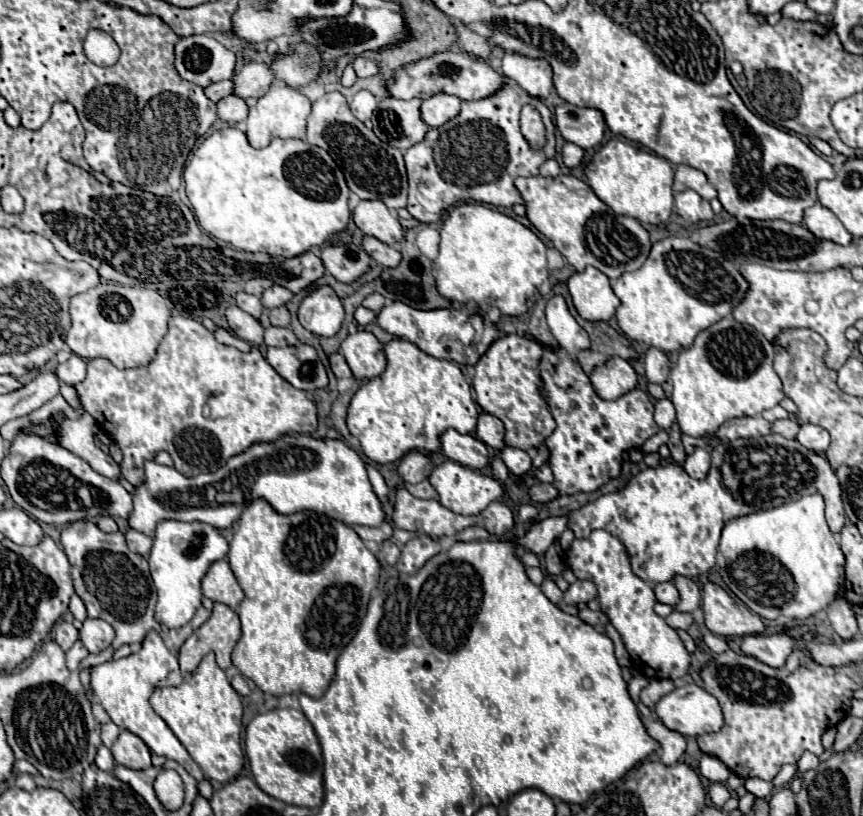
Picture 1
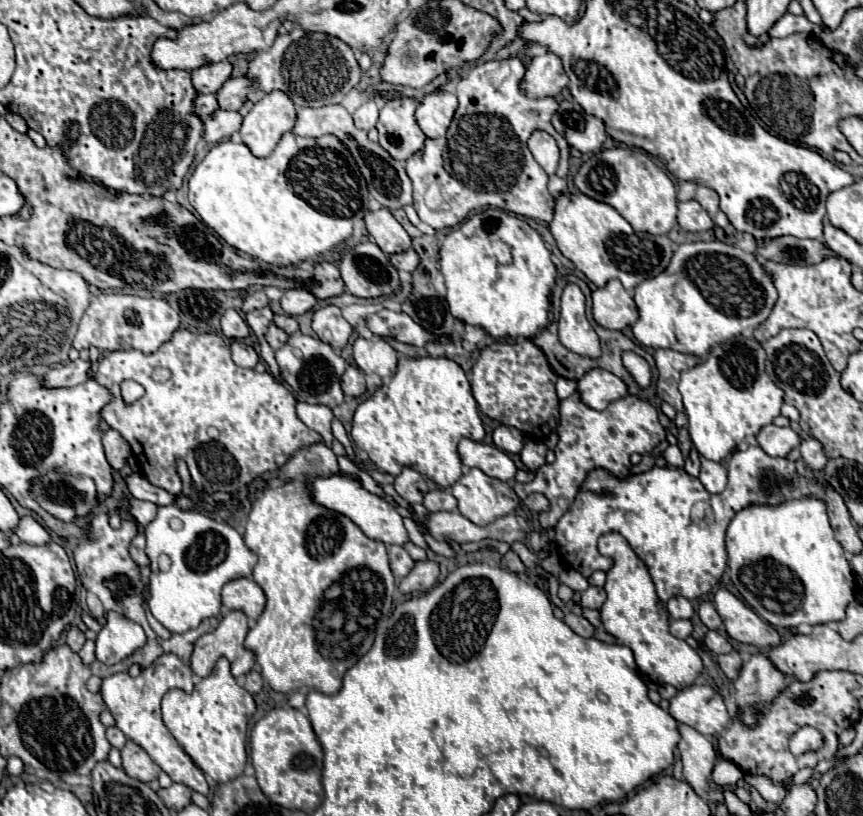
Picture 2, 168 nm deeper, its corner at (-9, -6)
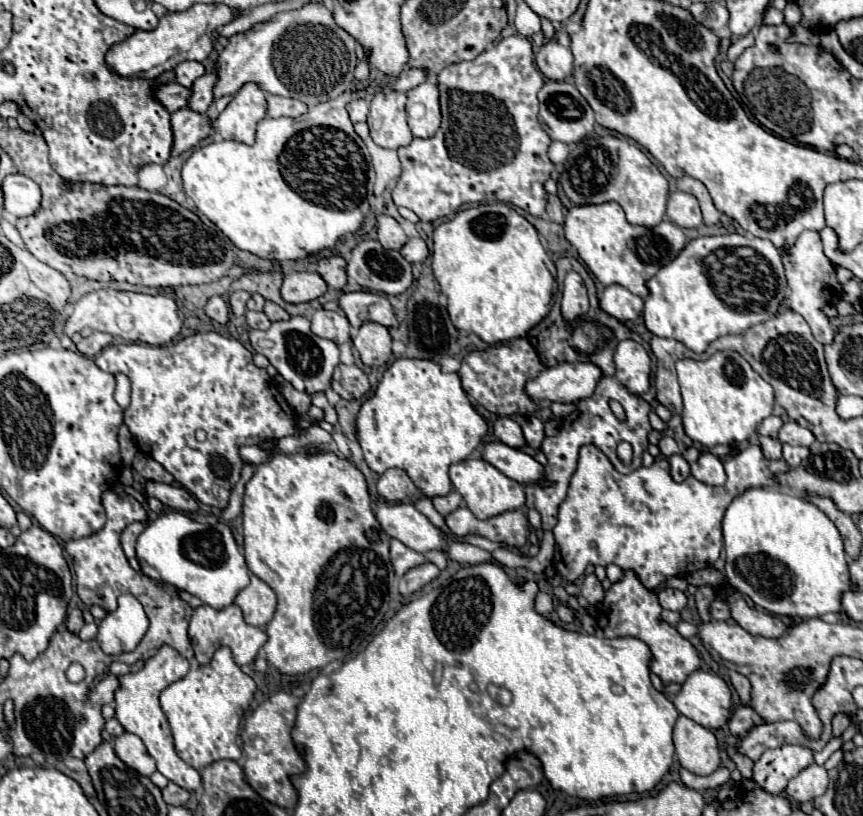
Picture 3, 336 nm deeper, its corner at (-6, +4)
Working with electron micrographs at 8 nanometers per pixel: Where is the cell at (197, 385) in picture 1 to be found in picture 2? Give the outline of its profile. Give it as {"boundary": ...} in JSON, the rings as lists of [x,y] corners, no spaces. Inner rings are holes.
{"boundary":[[[176,330],[174,336],[172,336],[172,340],[168,340],[166,344],[162,344],[162,346],[158,348],[158,352],[154,352],[154,354],[148,354],[148,356],[146,356],[146,354],[142,354],[142,352],[138,352],[138,350],[128,350],[128,352],[116,350],[116,352],[110,352],[108,356],[104,356],[104,358],[96,364],[96,382],[98,382],[100,386],[104,386],[104,388],[110,392],[110,396],[112,396],[110,402],[100,410],[100,416],[106,420],[106,424],[108,424],[110,428],[114,428],[116,432],[120,432],[120,434],[126,438],[126,442],[130,444],[132,454],[136,456],[136,462],[138,462],[142,474],[146,476],[146,480],[148,480],[150,484],[154,484],[154,486],[158,486],[158,488],[162,488],[162,490],[174,494],[174,496],[180,494],[180,478],[178,478],[178,474],[176,474],[176,464],[174,464],[174,458],[176,458],[176,456],[180,456],[180,458],[188,464],[192,482],[198,486],[198,490],[204,490],[204,492],[216,492],[216,490],[238,492],[238,490],[242,490],[250,480],[254,480],[256,476],[260,476],[260,474],[264,474],[264,472],[270,472],[270,470],[276,470],[276,468],[280,468],[282,464],[286,464],[286,460],[288,460],[296,450],[300,450],[300,448],[304,448],[304,446],[310,446],[310,444],[318,444],[318,442],[322,440],[322,436],[320,436],[318,432],[310,430],[310,428],[298,418],[298,414],[296,414],[296,404],[298,404],[298,402],[296,402],[296,398],[292,396],[292,392],[288,390],[288,386],[282,384],[282,382],[278,382],[278,380],[274,380],[274,376],[272,376],[270,372],[256,372],[254,368],[240,368],[240,366],[236,366],[236,364],[232,362],[232,358],[230,358],[230,348],[228,348],[228,344],[226,344],[218,334],[196,334],[196,332],[190,332],[190,330]],[[156,368],[166,368],[166,370],[170,370],[170,378],[164,380],[164,382],[156,382],[156,380],[152,378],[152,372],[154,372]],[[124,380],[134,380],[134,382],[142,384],[142,386],[146,388],[146,394],[144,394],[140,400],[136,400],[136,402],[132,402],[132,404],[126,404],[124,398],[122,398],[122,392],[120,392],[120,384],[122,384]]]}

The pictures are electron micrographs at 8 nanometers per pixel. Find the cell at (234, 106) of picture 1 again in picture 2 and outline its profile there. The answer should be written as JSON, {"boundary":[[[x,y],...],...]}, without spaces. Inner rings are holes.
{"boundary":[[[218,108],[214,114],[204,118],[204,140],[218,142],[222,138],[230,138],[242,128],[244,116],[234,110]]]}

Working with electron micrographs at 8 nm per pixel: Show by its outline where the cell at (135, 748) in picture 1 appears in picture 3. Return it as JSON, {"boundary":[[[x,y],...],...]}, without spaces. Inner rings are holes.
{"boundary":[[[121,734],[113,740],[115,754],[133,770],[137,770],[143,776],[151,776],[155,772],[155,760],[149,756],[143,740],[135,734]]]}

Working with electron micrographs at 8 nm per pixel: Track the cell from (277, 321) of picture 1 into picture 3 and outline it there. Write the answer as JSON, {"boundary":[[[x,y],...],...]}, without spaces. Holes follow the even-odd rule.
{"boundary":[[[265,302],[263,312],[267,314],[267,318],[269,318],[271,322],[277,322],[277,320],[287,320],[287,318],[289,318],[289,314],[287,314],[281,306],[277,306],[275,302]]]}

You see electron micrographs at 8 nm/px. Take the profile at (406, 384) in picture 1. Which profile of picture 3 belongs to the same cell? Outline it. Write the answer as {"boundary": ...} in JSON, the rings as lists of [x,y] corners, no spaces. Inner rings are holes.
{"boundary":[[[397,358],[383,374],[375,396],[369,398],[357,416],[357,438],[363,448],[363,456],[367,466],[383,474],[389,468],[401,468],[413,480],[413,484],[421,490],[423,496],[447,496],[451,492],[451,480],[447,476],[449,464],[465,460],[483,440],[487,432],[485,420],[473,410],[465,390],[461,388],[461,380],[457,374],[441,372],[439,364],[431,360],[409,360]]]}

